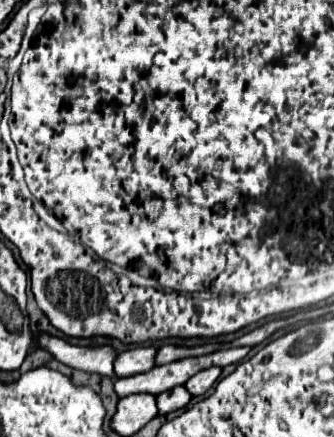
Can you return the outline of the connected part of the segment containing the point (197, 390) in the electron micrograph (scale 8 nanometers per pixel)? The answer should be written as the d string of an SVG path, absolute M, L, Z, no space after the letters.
M209 368L209 370L205 370L205 372L199 372L199 374L195 374L195 376L185 384L185 388L187 388L189 394L201 396L201 394L205 394L205 392L213 386L213 382L219 378L219 374L221 374L219 368Z

